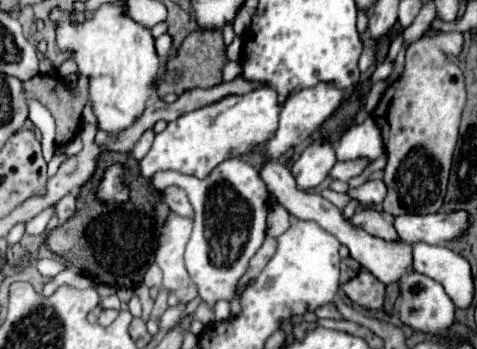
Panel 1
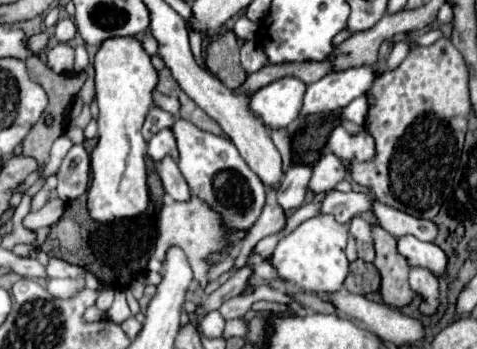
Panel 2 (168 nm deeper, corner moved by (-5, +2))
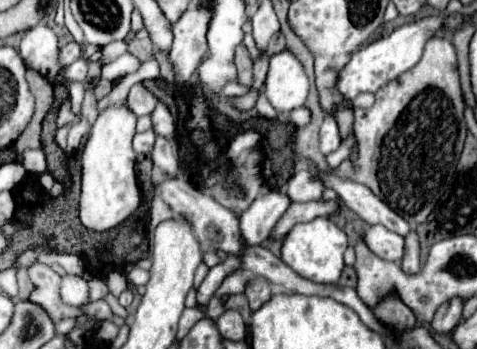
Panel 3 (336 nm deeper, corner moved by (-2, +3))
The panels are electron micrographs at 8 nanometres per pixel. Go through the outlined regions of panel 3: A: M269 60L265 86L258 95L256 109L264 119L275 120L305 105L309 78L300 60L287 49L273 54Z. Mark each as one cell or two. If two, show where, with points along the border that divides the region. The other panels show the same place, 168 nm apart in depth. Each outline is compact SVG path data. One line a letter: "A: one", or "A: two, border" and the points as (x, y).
A: two, border (265, 86), (263, 91), (265, 98), (279, 116)

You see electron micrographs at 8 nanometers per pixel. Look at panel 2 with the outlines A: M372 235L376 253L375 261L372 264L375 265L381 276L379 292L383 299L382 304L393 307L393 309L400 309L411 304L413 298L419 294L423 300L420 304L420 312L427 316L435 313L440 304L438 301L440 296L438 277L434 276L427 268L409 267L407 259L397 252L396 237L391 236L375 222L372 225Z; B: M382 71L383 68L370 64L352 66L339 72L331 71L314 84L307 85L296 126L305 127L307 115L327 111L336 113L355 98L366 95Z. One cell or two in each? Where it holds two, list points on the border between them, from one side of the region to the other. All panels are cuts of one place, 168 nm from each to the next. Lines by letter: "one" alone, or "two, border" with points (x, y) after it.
A: two, border (410, 267), (407, 280), (409, 287), (416, 294)
B: one

